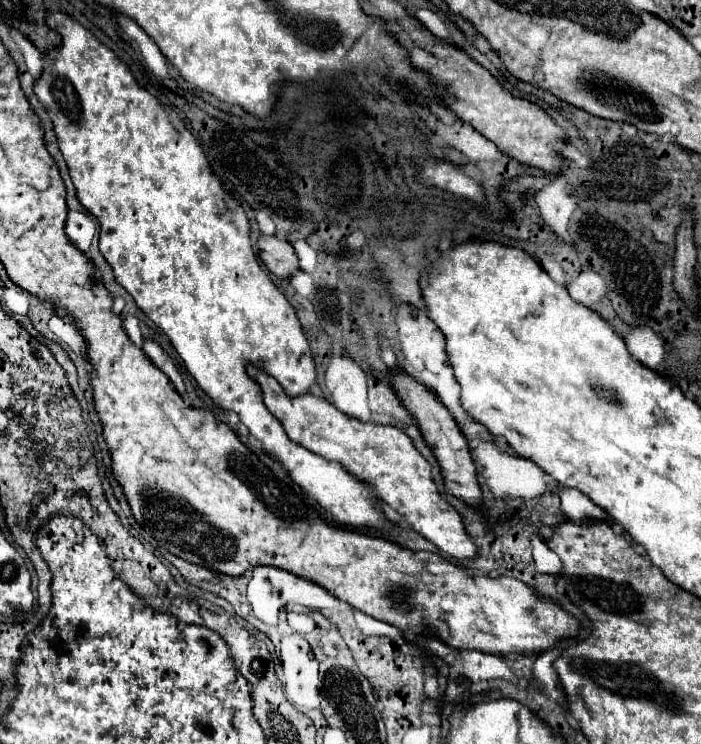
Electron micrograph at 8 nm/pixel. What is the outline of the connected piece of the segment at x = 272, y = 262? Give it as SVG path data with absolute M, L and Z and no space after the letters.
M261 234L257 244L259 244L259 258L271 274L287 278L291 272L297 270L297 256L289 242Z

